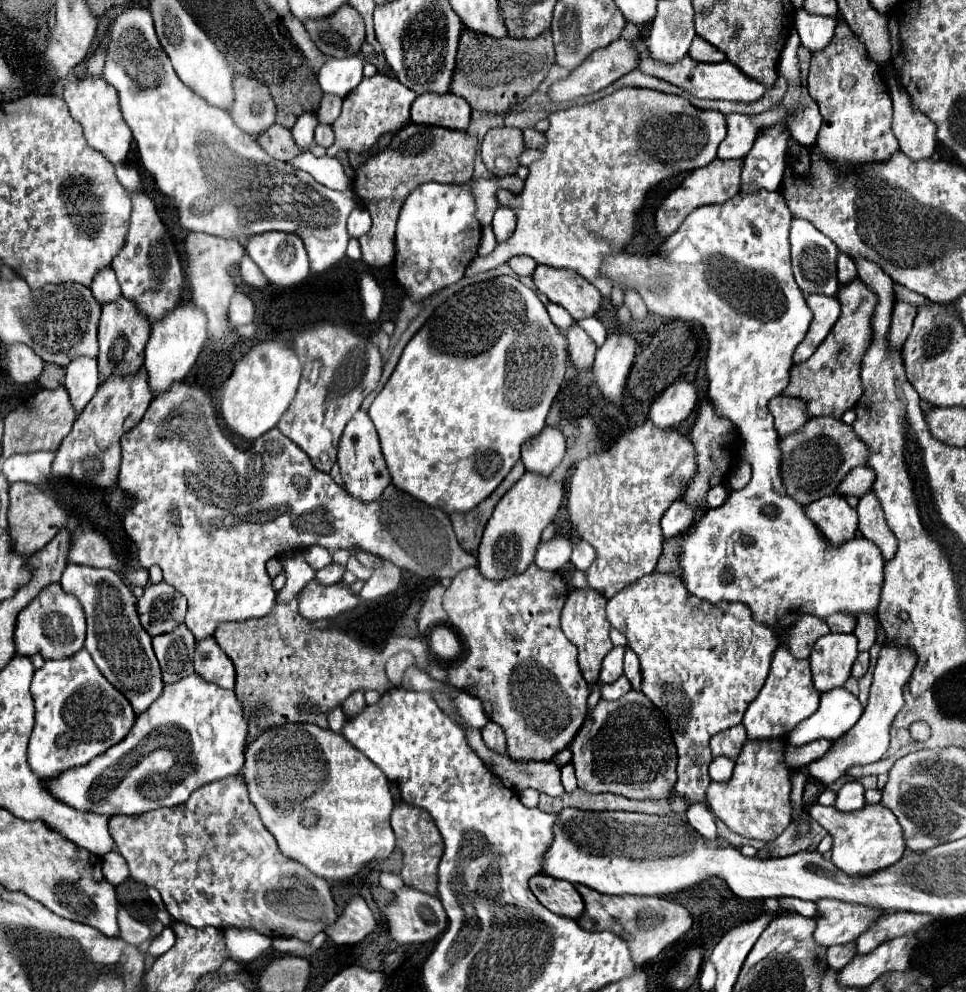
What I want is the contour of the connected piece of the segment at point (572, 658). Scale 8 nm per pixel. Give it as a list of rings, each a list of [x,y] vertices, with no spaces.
[[[531,563],[525,573],[501,581],[485,579],[477,567],[469,567],[453,577],[443,597],[443,609],[449,615],[451,627],[465,643],[465,655],[445,667],[447,683],[481,699],[487,717],[505,729],[507,755],[513,761],[551,759],[569,745],[587,717],[587,697],[591,689],[577,665],[577,647],[559,627],[567,593],[567,585],[559,573],[541,571]]]

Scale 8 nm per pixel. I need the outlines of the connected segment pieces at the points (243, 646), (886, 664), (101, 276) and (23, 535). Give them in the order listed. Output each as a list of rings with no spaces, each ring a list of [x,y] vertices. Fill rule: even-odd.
[[[297,597],[287,603],[275,603],[273,611],[261,619],[245,619],[241,623],[221,623],[213,635],[219,647],[229,655],[237,669],[237,697],[243,701],[245,717],[249,721],[249,739],[265,731],[267,727],[277,727],[281,723],[313,723],[317,727],[327,727],[327,713],[339,707],[353,691],[363,689],[385,693],[391,687],[385,675],[385,661],[402,649],[408,650],[417,659],[417,667],[425,669],[427,647],[418,638],[391,636],[381,649],[369,647],[356,634],[334,628],[315,629],[311,621],[299,615]]]
[[[883,641],[877,663],[875,663],[875,671],[873,671],[873,685],[869,691],[869,703],[861,715],[861,719],[839,739],[831,745],[831,749],[817,761],[813,761],[811,765],[805,766],[801,770],[793,773],[793,817],[797,817],[803,811],[801,805],[801,795],[803,795],[803,783],[806,782],[807,776],[810,775],[819,780],[826,787],[835,783],[839,777],[843,777],[843,773],[853,767],[853,765],[867,765],[867,763],[875,763],[879,759],[885,757],[887,749],[889,749],[889,729],[891,723],[895,719],[895,715],[899,713],[899,709],[903,707],[903,699],[901,699],[901,689],[903,685],[907,685],[913,667],[917,665],[917,655],[911,649],[901,649],[895,641]]]
[[[111,267],[97,271],[97,275],[93,277],[93,283],[91,283],[91,291],[93,291],[95,299],[101,305],[115,301],[121,295],[121,289],[119,289],[119,283],[117,283],[115,271]]]
[[[11,483],[9,489],[11,507],[9,507],[9,531],[13,547],[19,553],[37,553],[43,549],[61,529],[69,527],[71,515],[51,497],[47,497],[39,487],[33,487],[31,483]]]

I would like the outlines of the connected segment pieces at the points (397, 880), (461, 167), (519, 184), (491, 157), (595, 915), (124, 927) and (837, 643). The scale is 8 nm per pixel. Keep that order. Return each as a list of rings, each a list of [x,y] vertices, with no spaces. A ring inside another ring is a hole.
[[[381,873],[381,887],[387,891],[399,891],[403,887],[403,879],[393,873]]]
[[[407,125],[395,133],[389,147],[377,155],[371,155],[359,169],[353,181],[353,191],[359,195],[361,205],[369,211],[373,225],[359,243],[363,261],[373,267],[385,267],[395,259],[395,223],[403,207],[405,197],[425,181],[437,183],[467,183],[473,177],[477,139],[463,131],[451,131],[443,127]]]
[[[505,175],[505,177],[495,177],[495,179],[473,179],[471,181],[471,195],[475,199],[475,215],[477,221],[482,227],[490,226],[493,215],[498,208],[496,195],[499,189],[509,189],[509,191],[521,191],[523,189],[523,181],[513,175]]]
[[[495,127],[481,141],[481,157],[491,173],[495,169],[495,159],[499,155],[511,161],[511,169],[517,169],[519,167],[517,157],[521,155],[523,149],[525,143],[521,139],[521,129],[517,127]]]
[[[577,885],[577,891],[585,903],[585,913],[581,913],[577,923],[585,931],[613,931],[615,935],[621,935],[621,939],[625,939],[629,945],[631,959],[635,965],[643,965],[655,959],[667,945],[683,937],[693,925],[693,917],[683,905],[667,901],[663,897],[637,897],[637,895],[615,897],[615,895],[603,895],[585,885]]]
[[[119,909],[119,929],[121,929],[121,939],[131,945],[139,945],[151,939],[151,929],[145,923],[133,919],[125,909]]]
[[[827,633],[819,637],[809,655],[813,687],[819,693],[843,687],[857,659],[857,637],[853,633]]]

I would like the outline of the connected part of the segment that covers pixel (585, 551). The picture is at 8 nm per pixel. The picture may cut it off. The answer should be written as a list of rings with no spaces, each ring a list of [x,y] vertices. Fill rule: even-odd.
[[[585,541],[575,543],[573,555],[571,555],[571,563],[573,563],[577,569],[587,571],[593,561],[595,561],[595,551],[593,551],[593,547],[591,547],[589,543],[585,543]]]

